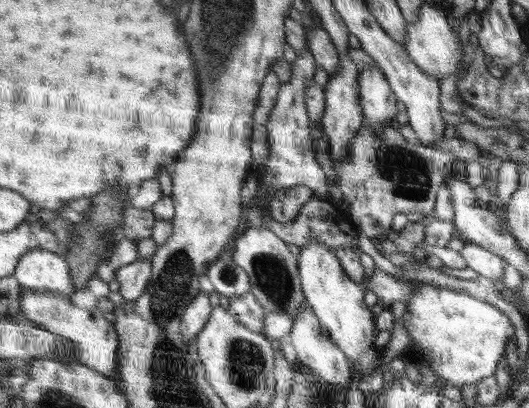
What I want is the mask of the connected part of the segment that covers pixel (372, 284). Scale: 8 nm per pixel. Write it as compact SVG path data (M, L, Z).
M377 268L370 278L364 277L359 283L366 291L376 293L379 299L385 304L392 304L395 301L408 302L410 295L414 292L414 282L397 281L394 276Z

